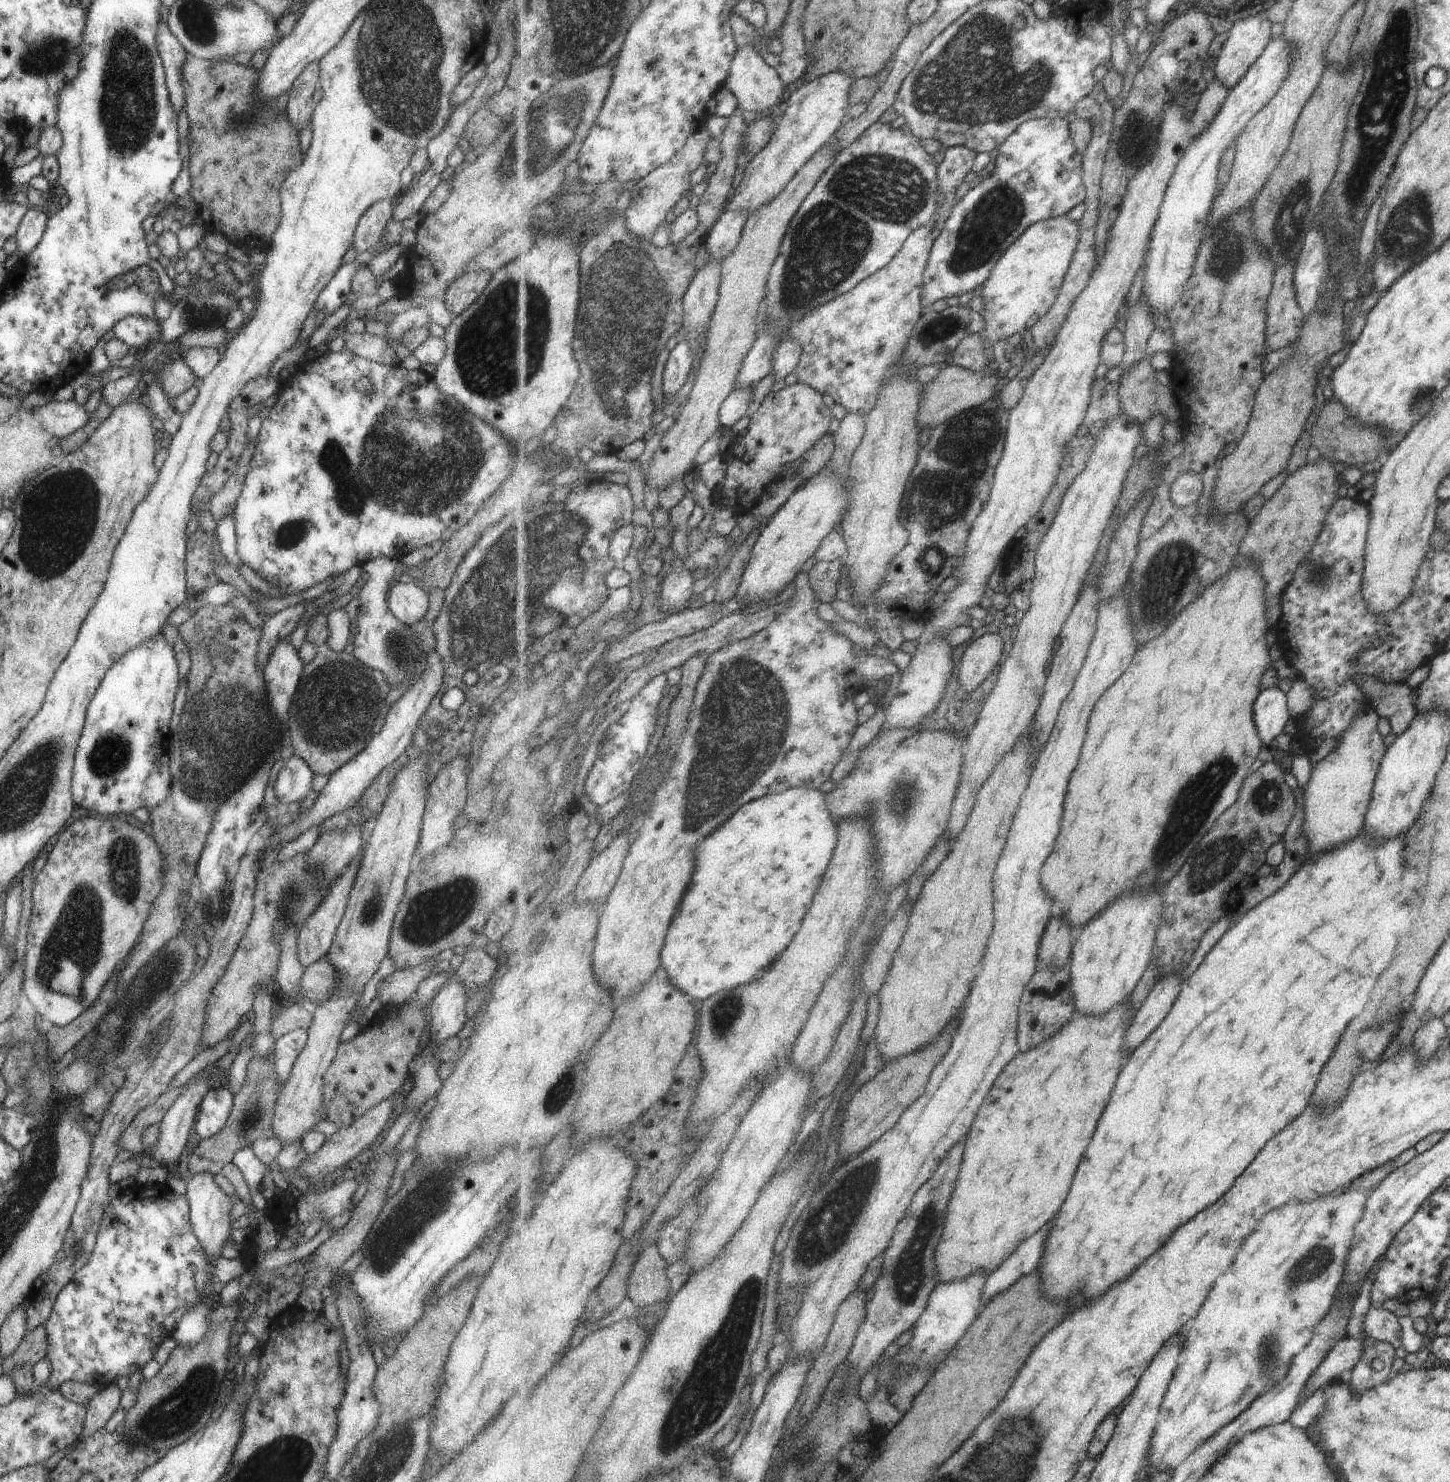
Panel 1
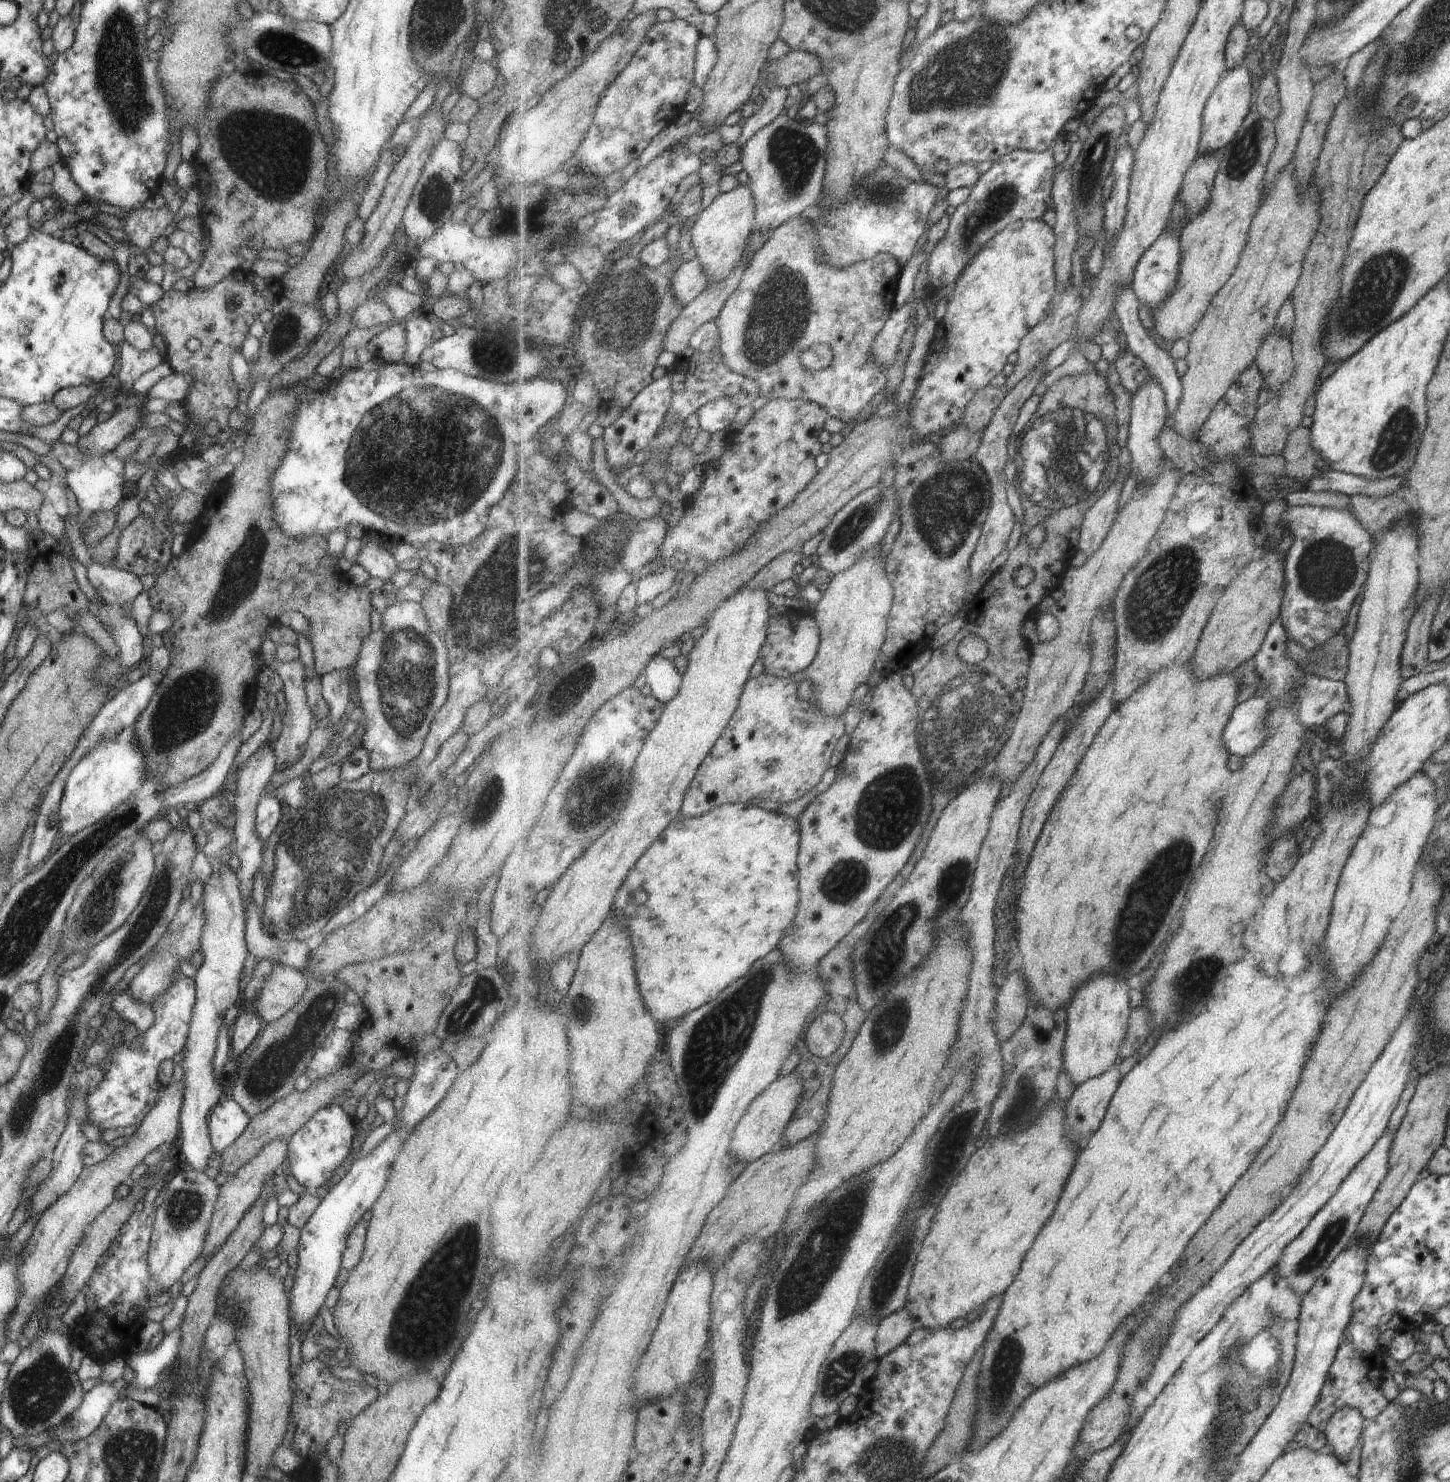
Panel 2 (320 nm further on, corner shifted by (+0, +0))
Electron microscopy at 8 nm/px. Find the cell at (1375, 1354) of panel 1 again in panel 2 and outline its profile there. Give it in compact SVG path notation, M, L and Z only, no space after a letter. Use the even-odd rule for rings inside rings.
M1339 1409L1325 1428L1326 1445L1329 1454L1340 1463L1347 1462L1351 1450L1357 1446L1357 1439L1362 1433L1363 1418L1355 1409Z

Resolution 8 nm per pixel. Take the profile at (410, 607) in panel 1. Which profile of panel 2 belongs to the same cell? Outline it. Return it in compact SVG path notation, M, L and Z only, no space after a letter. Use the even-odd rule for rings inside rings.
M368 538L364 543L360 543L356 564L361 565L370 577L387 582L398 568L394 557L380 546L381 541L382 539Z

